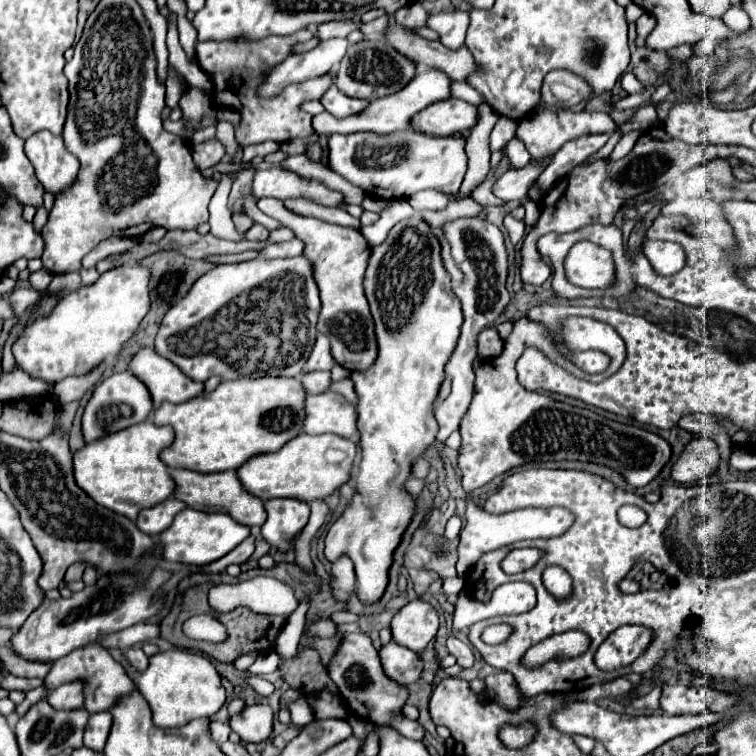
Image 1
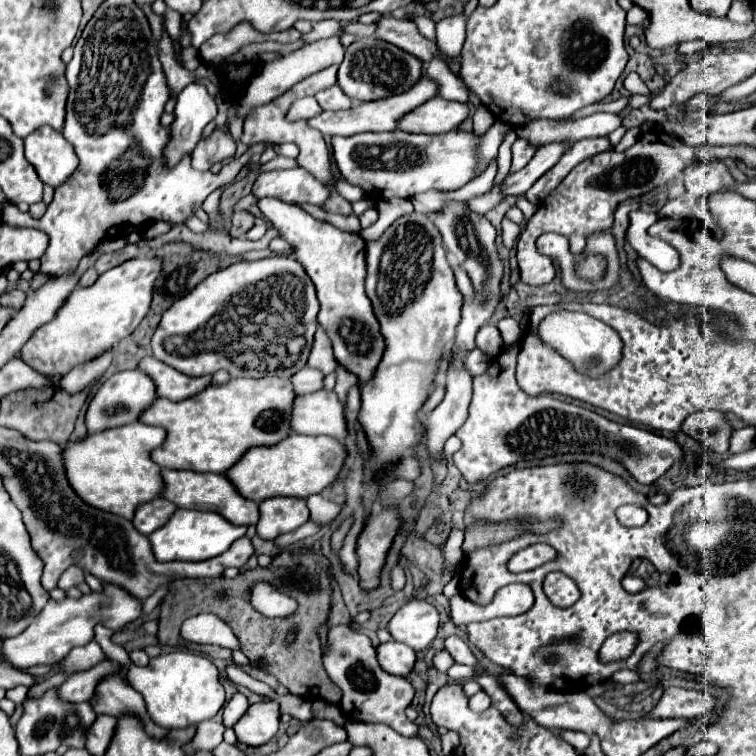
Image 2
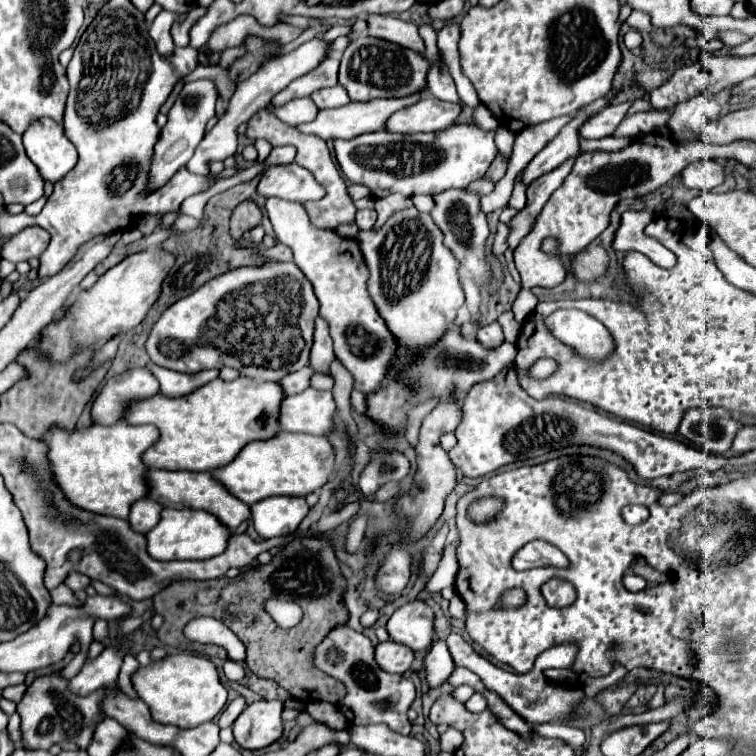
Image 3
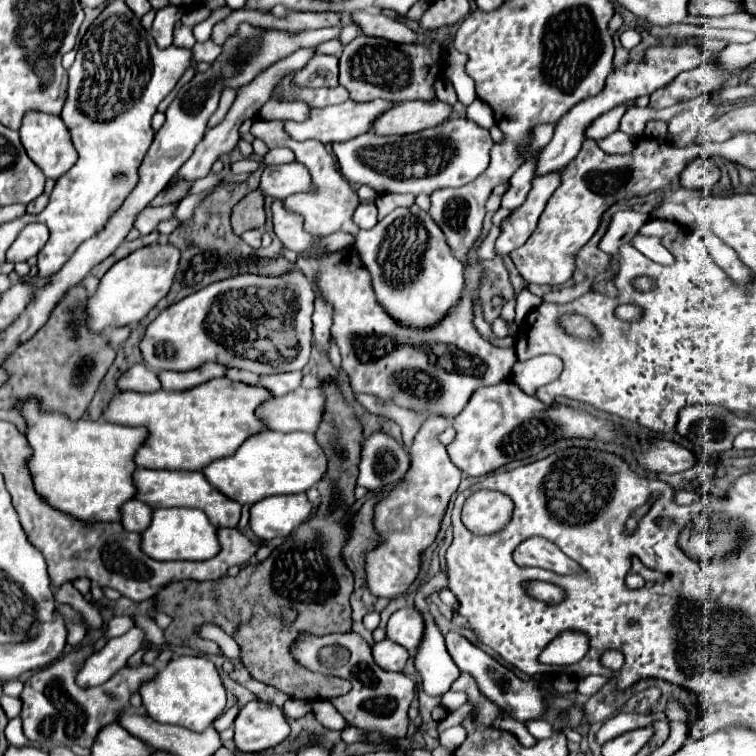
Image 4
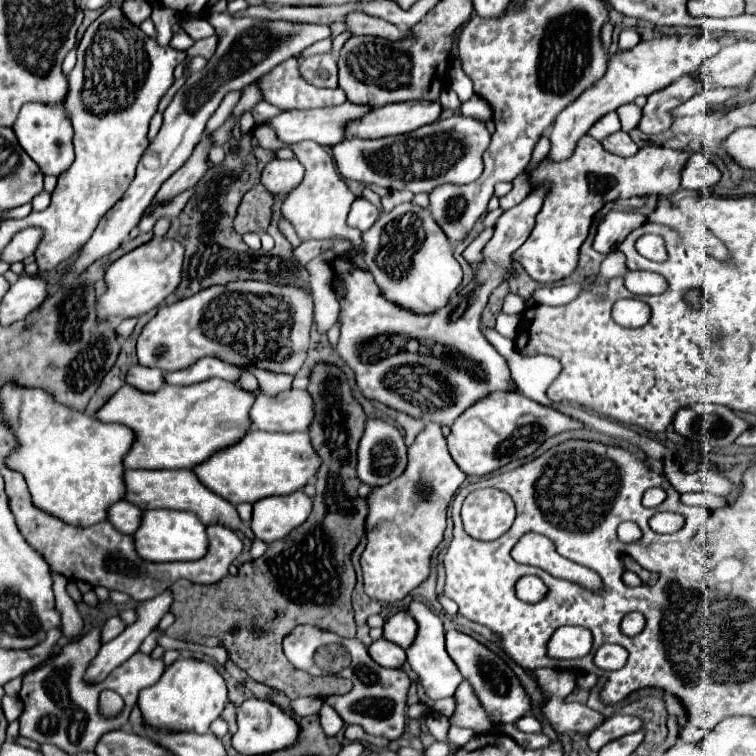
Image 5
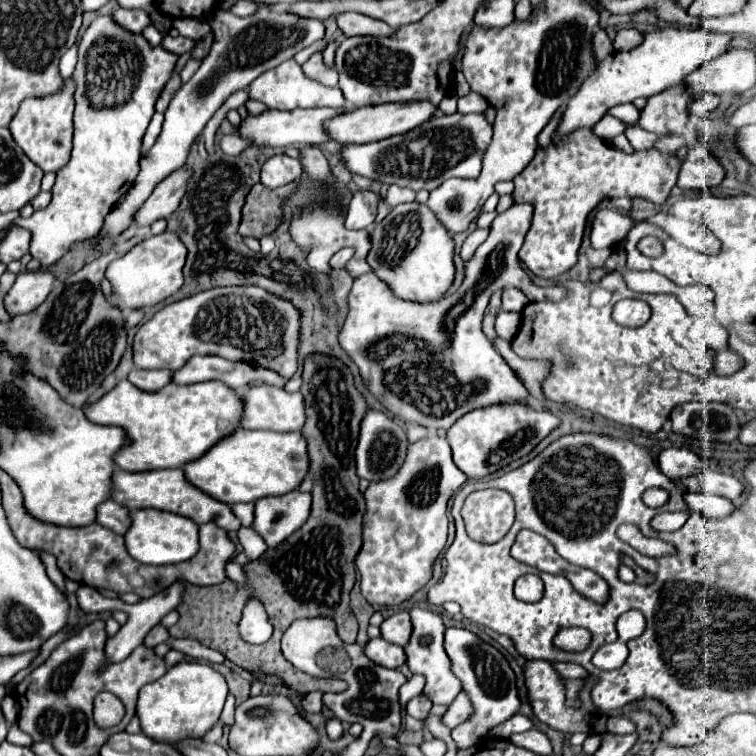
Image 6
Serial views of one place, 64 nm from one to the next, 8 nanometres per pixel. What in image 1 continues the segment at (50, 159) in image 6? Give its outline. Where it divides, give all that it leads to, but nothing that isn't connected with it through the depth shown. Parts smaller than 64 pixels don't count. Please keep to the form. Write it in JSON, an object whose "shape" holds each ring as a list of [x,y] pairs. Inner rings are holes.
{"shape":[[[48,130],[38,132],[26,140],[24,152],[34,166],[38,180],[52,194],[58,194],[76,180],[80,162],[66,150],[60,136],[52,136]]]}

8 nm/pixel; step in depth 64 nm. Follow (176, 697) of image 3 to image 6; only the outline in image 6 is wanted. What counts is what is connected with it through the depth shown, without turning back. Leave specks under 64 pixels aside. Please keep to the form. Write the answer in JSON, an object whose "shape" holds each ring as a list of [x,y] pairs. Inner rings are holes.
{"shape":[[[180,662],[172,666],[160,680],[140,690],[136,716],[142,732],[156,742],[178,744],[186,738],[202,738],[222,714],[222,706],[228,694],[226,680],[208,664]]]}

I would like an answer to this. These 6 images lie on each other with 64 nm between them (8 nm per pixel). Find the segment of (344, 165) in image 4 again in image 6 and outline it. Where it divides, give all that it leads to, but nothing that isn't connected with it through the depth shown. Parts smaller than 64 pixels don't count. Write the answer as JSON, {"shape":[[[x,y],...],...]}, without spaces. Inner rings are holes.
{"shape":[[[450,114],[450,116],[440,116],[440,118],[430,118],[428,122],[420,124],[418,128],[414,128],[412,132],[400,134],[400,136],[390,136],[372,144],[348,144],[342,150],[342,158],[344,164],[350,172],[356,172],[360,176],[372,178],[372,180],[380,180],[386,184],[398,184],[398,186],[408,186],[412,190],[422,190],[426,188],[428,192],[438,188],[444,180],[458,176],[458,178],[476,178],[480,174],[482,168],[482,156],[484,150],[488,148],[488,144],[492,142],[492,124],[484,118],[484,114]]]}

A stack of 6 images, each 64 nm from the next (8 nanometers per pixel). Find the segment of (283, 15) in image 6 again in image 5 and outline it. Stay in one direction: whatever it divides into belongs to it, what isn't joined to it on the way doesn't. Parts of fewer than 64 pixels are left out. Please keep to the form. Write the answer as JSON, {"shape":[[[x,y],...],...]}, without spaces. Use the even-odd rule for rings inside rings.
{"shape":[[[214,12],[208,16],[208,22],[214,26],[218,36],[218,46],[214,56],[206,62],[206,66],[198,72],[192,72],[186,84],[176,92],[170,106],[164,110],[164,124],[154,138],[154,142],[146,148],[136,178],[128,186],[128,192],[122,200],[112,206],[100,220],[92,238],[82,246],[78,260],[72,266],[74,274],[80,274],[94,260],[114,252],[130,234],[134,226],[138,226],[144,208],[152,202],[154,194],[192,154],[194,146],[200,142],[202,132],[206,128],[208,118],[220,106],[222,98],[232,90],[242,90],[244,86],[256,82],[262,74],[270,72],[280,62],[298,56],[310,44],[324,40],[330,36],[330,28],[322,24],[292,24],[286,20],[258,20],[258,18],[234,18],[228,12]]]}

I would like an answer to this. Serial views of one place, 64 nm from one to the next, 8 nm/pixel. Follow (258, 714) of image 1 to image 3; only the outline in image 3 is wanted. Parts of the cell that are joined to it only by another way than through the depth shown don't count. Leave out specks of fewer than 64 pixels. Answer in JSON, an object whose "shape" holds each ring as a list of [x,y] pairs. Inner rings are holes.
{"shape":[[[258,700],[244,708],[234,722],[234,740],[244,750],[260,750],[276,740],[284,732],[282,704]]]}

